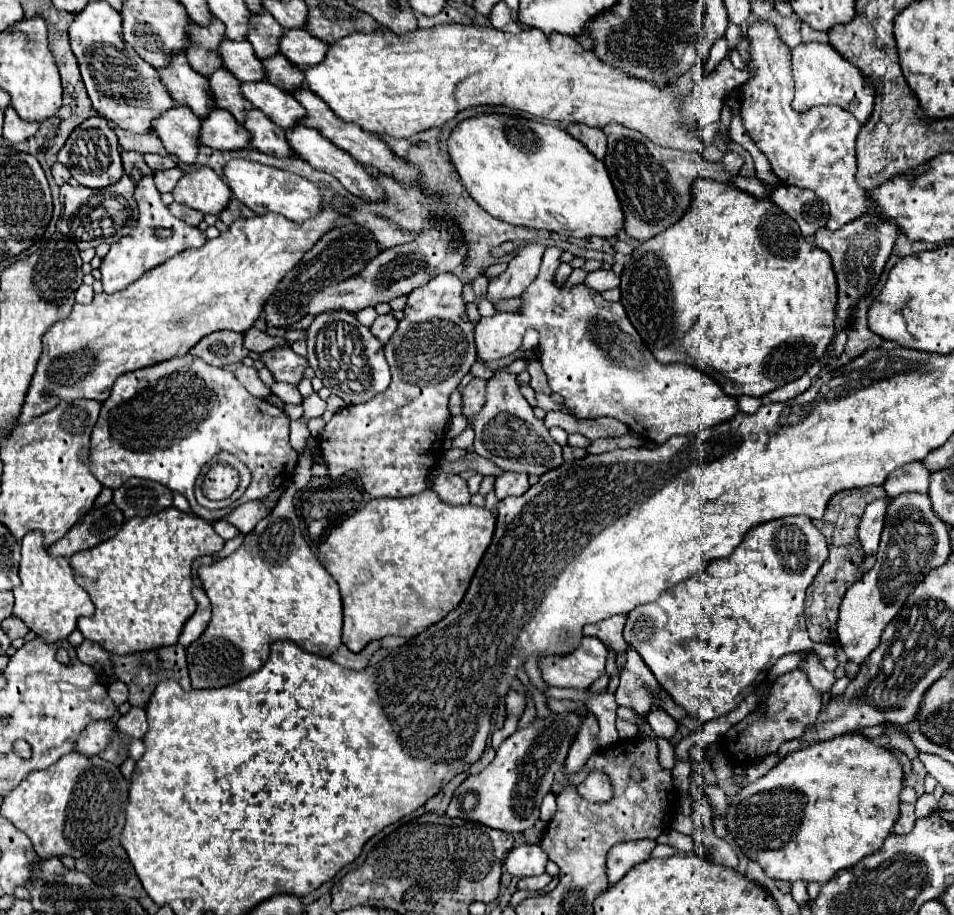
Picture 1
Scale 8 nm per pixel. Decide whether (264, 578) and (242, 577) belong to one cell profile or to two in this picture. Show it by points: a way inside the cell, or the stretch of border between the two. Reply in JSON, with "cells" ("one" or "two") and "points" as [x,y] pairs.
{"cells":"one","points":[[262,567],[256,575],[244,581]]}

